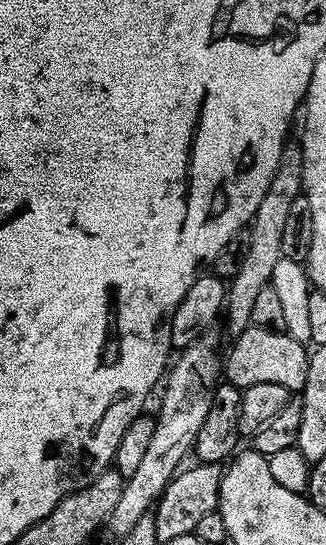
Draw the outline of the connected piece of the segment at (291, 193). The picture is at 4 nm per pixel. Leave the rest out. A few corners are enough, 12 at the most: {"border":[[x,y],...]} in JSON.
{"border":[[301,146],[281,162],[247,226],[247,255],[227,285],[230,334],[283,256],[283,235],[303,193]]}

